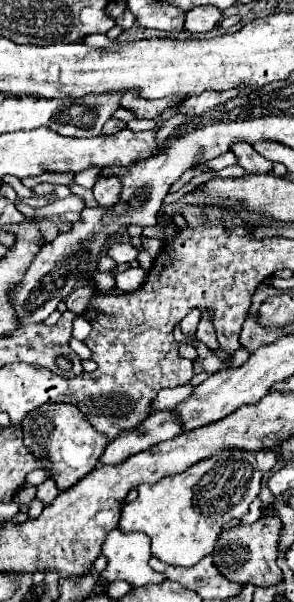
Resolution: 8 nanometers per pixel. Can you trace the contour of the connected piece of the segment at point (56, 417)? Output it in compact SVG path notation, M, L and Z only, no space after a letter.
M43 405L25 417L23 443L33 457L49 461L43 469L49 471L59 491L67 491L99 465L99 457L109 445L109 439L97 433L75 405Z

